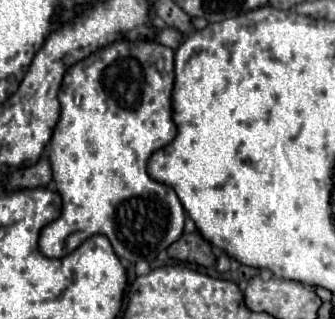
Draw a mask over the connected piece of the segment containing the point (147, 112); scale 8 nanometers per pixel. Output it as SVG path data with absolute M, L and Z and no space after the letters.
M116 40L66 70L58 92L62 112L50 140L50 164L56 188L62 196L62 214L40 232L38 246L44 256L62 258L76 250L86 238L104 234L118 258L132 264L138 260L152 262L182 236L186 212L176 192L152 180L146 172L150 154L170 144L176 136L170 100L172 84L174 50L156 40Z

